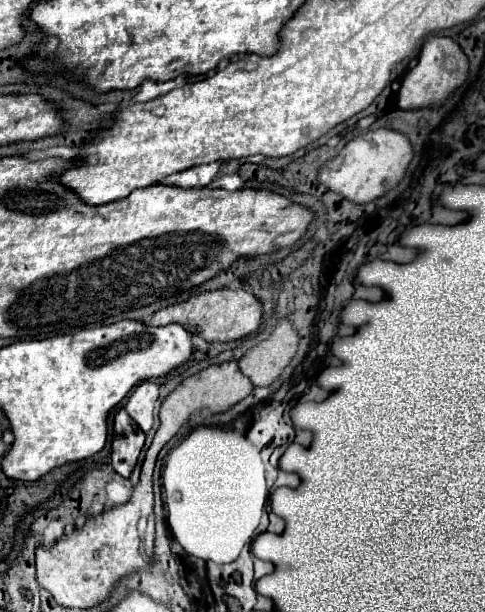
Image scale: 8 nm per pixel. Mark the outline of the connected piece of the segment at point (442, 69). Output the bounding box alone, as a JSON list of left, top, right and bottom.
[396,36,468,110]

